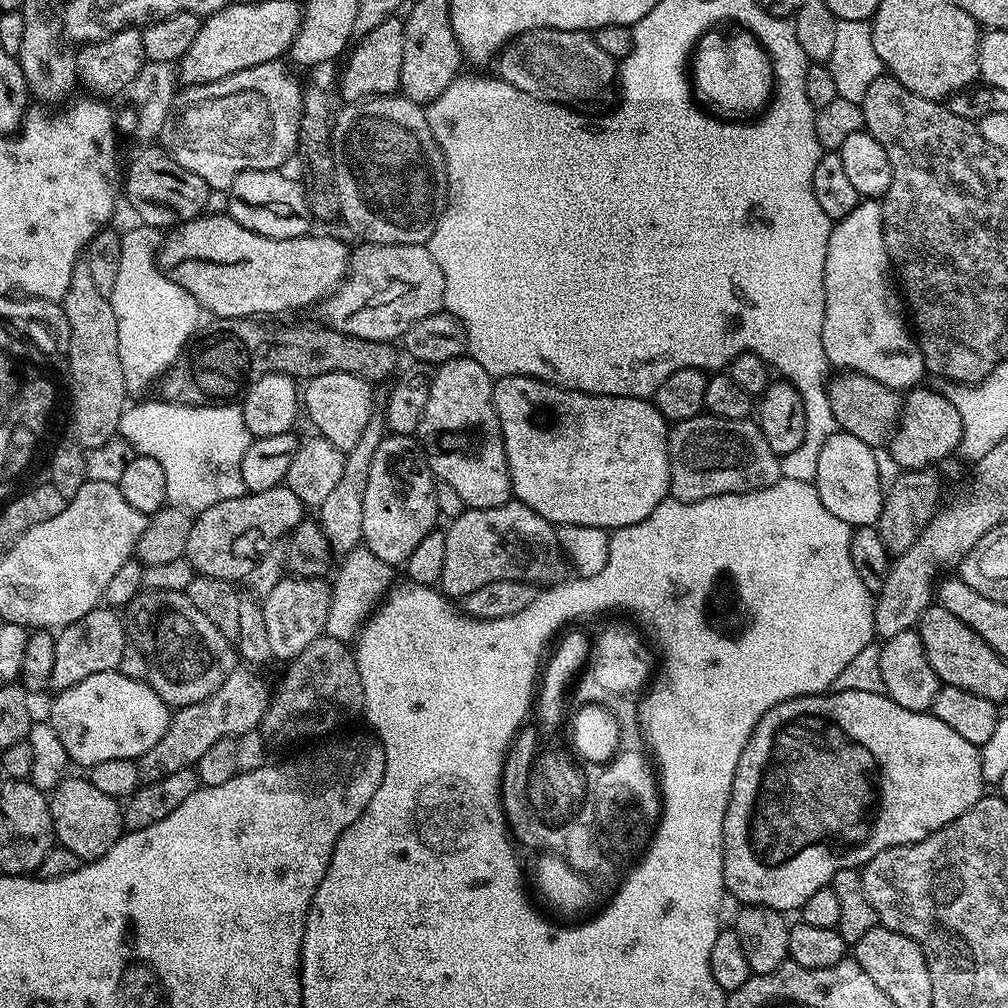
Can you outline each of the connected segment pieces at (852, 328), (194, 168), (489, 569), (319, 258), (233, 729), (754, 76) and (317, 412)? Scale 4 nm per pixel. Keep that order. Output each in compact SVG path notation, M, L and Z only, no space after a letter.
M861 199L850 214L832 225L824 271L822 350L826 350L833 369L874 378L874 382L887 388L911 390L926 376L920 345L910 331L906 308L894 283L894 269L884 245L879 199Z
M283 59L271 60L270 62L262 62L258 66L250 66L250 70L238 70L238 74L230 74L226 78L222 78L213 84L189 84L181 87L176 93L176 97L172 100L172 108L166 114L166 122L162 126L158 137L159 143L164 151L169 152L174 158L174 162L178 162L178 166L186 166L186 170L190 170L194 174L198 174L198 178L202 178L207 182L209 189L229 189L232 187L234 178L239 172L249 172L250 170L276 170L284 164L288 159L293 159L296 151L296 143L298 142L298 130L300 129L300 115L304 113L304 94L302 84L296 81L296 76L291 72L293 69L287 63L284 65Z
M515 498L502 506L493 508L465 507L464 513L451 520L447 527L443 529L446 538L446 555L438 588L449 598L469 596L474 594L474 590L479 590L481 586L487 586L490 582L527 580L540 586L551 586L560 584L566 579L566 572L564 572L566 557L558 546L557 525L534 514L530 506L520 503Z
M201 214L165 236L156 253L160 269L190 293L205 313L225 320L268 318L264 316L319 305L350 272L350 248L336 236L309 234L279 240L246 230L227 214Z
M237 666L230 678L226 678L226 682L222 682L222 686L210 694L210 698L175 709L166 734L162 734L162 738L158 738L158 742L154 742L154 746L150 746L150 750L146 750L146 754L139 758L141 781L153 784L178 770L192 768L214 742L257 731L264 720L264 711L268 708L270 684L268 688L267 682L252 672L255 671Z
M720 16L708 24L690 44L682 62L684 84L694 112L704 118L722 116L722 126L738 122L762 122L778 102L778 66L774 52L766 46L752 24L738 16Z
M340 371L311 377L305 384L307 386L302 390L302 406L316 428L314 430L328 441L334 442L334 446L338 446L342 453L346 454L358 446L358 439L374 414L374 390L371 384L357 375L342 374Z

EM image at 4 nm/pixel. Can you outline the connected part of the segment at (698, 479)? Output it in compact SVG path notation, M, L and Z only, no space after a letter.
M701 414L677 420L668 430L670 496L698 502L722 494L753 492L781 479L780 459L762 434L759 423Z

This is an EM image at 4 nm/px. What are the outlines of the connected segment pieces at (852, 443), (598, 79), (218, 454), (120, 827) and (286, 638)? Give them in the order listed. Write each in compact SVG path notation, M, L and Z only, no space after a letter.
M836 432L821 446L818 470L814 479L822 506L830 510L842 522L856 528L866 528L877 523L883 513L885 489L880 489L880 464L876 461L877 449L871 448L862 438L854 438L849 432Z
M535 28L511 41L495 57L499 79L534 98L552 100L577 110L600 104L618 84L618 61L602 46L595 35L557 28Z
M156 400L136 404L133 408L132 405L125 407L118 434L129 443L133 453L149 456L160 463L166 473L168 504L173 508L183 508L189 514L199 514L226 498L245 495L240 463L242 454L246 454L254 437L248 432L246 422L243 421L242 408L235 403L206 404L199 408L193 404L169 404Z
M65 778L48 796L52 825L56 835L55 843L61 848L78 854L82 862L97 860L114 842L124 835L124 810L121 801L110 794L102 794L88 779Z
M288 574L278 582L278 586L274 586L274 590L270 590L268 596L263 597L266 638L270 638L270 650L277 661L292 661L306 650L306 646L310 646L310 642L314 642L314 638L325 635L332 590L329 581L322 579Z

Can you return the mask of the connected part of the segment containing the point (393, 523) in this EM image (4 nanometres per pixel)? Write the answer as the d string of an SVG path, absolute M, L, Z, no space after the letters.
M385 435L374 450L370 478L366 478L366 498L362 498L363 547L388 565L403 565L414 546L437 527L436 486L417 441L412 436Z

